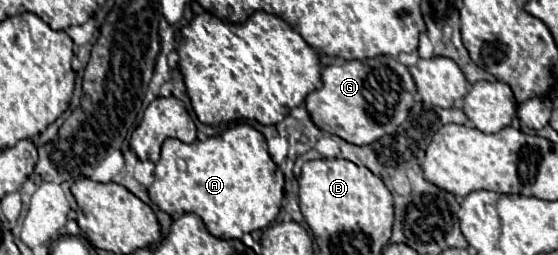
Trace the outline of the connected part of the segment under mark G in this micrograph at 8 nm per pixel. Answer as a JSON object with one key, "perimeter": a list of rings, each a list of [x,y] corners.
{"perimeter":[[[376,56],[376,60],[350,60],[340,66],[322,70],[322,88],[306,96],[304,104],[314,124],[350,144],[372,144],[384,134],[392,134],[406,118],[414,104],[416,86],[404,64],[392,56]]]}

